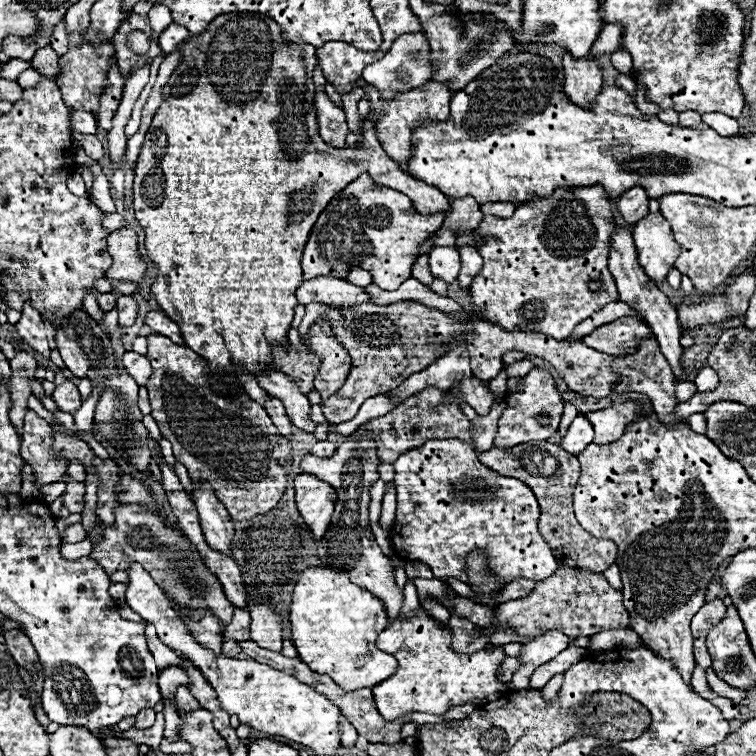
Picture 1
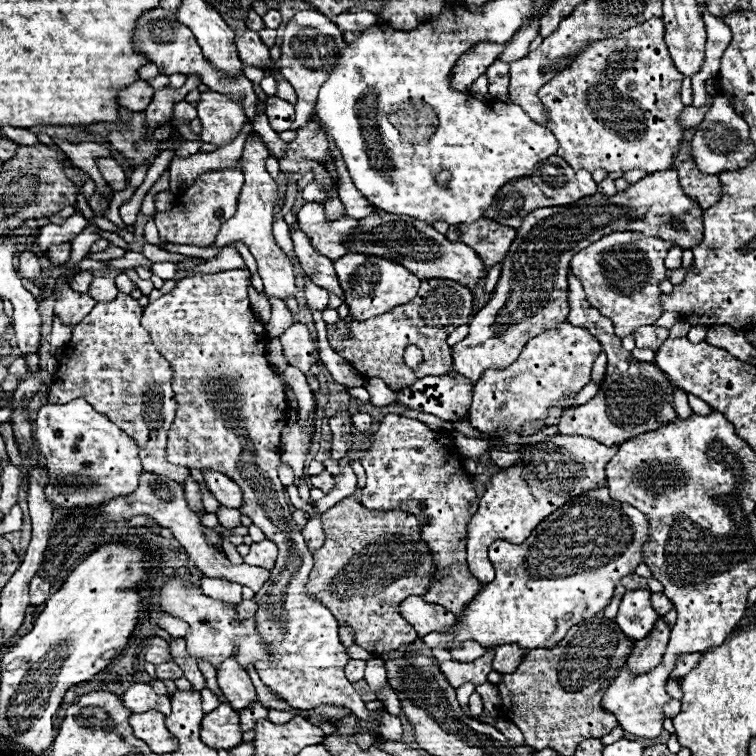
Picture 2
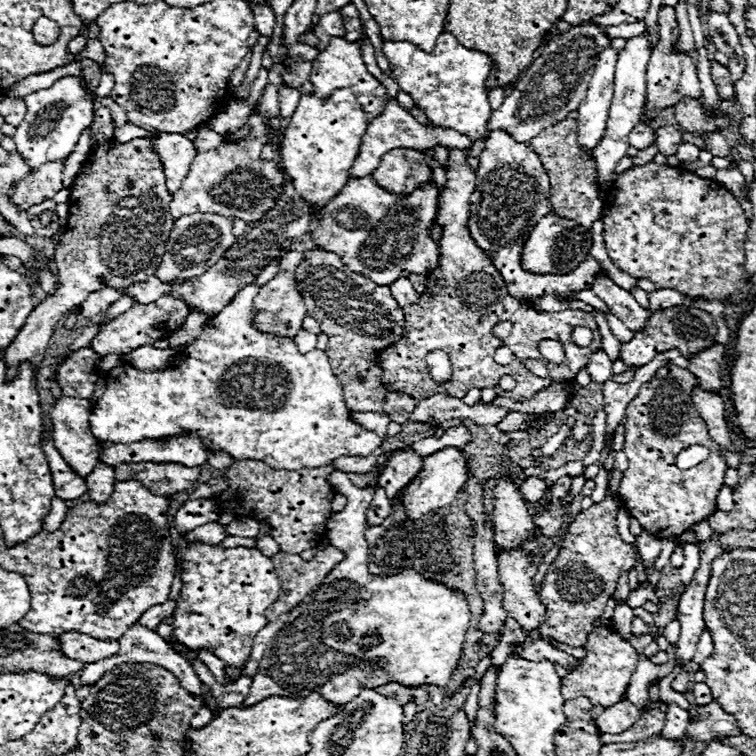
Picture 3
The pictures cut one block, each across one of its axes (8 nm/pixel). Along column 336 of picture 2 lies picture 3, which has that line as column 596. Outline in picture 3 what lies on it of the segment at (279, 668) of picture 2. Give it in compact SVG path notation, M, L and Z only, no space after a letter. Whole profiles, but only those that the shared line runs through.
M596 620L594 630L586 642L586 658L580 660L580 670L570 670L566 678L562 678L562 694L566 700L574 700L578 696L586 696L592 706L614 706L622 700L622 694L634 674L638 652L632 648L630 642L622 640L612 628L600 628L600 622Z

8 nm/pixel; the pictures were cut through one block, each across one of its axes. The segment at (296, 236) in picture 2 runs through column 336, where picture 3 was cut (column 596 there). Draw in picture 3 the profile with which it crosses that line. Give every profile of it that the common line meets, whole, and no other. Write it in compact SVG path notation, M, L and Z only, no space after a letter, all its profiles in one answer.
M598 276L592 286L594 294L604 300L604 304L610 308L610 312L620 318L632 332L640 332L646 328L646 322L650 318L650 312L644 310L630 292L616 286L608 276Z

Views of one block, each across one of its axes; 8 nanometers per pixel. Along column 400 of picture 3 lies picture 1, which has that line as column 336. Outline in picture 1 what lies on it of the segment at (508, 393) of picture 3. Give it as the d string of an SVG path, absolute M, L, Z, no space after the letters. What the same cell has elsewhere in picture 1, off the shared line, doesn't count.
M320 318L310 326L308 346L320 358L320 370L314 380L314 390L320 392L322 400L328 400L346 382L352 360L348 350L332 334L328 318Z

